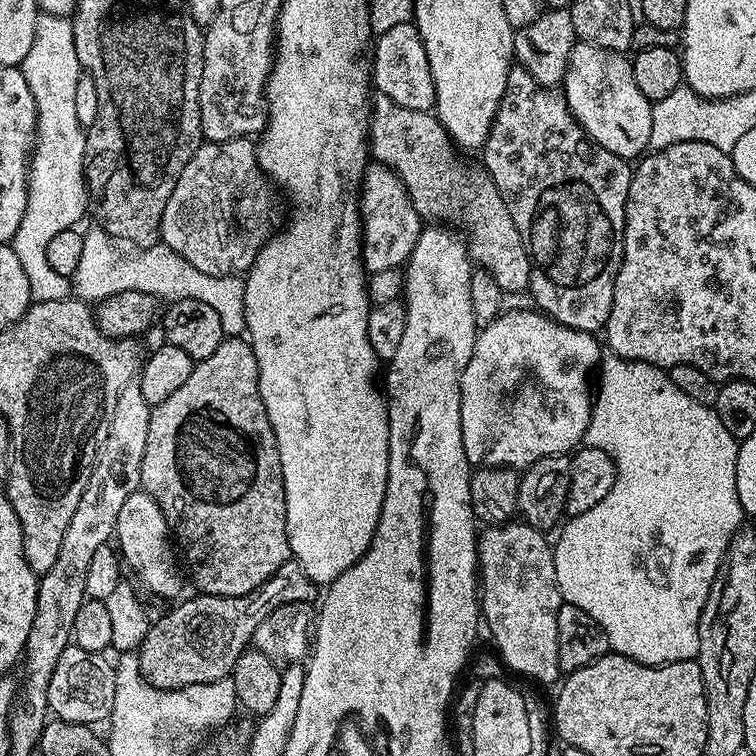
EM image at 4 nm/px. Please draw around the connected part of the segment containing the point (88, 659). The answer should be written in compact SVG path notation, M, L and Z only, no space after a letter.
M69 642L66 650L58 657L58 666L54 666L54 674L48 687L48 706L51 715L57 720L65 720L71 724L99 725L99 720L107 721L114 706L114 686L116 670L107 655L82 650Z

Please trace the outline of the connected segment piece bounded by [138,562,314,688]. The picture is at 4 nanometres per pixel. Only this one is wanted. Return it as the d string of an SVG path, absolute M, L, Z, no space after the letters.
M289 562L280 569L277 575L271 576L261 588L254 589L250 594L241 596L206 596L192 594L189 600L181 599L180 608L168 612L165 616L153 619L148 625L148 633L138 647L140 672L156 688L185 688L206 682L227 680L232 675L235 663L252 644L254 630L275 608L293 602L311 601L314 585L308 576L295 562Z

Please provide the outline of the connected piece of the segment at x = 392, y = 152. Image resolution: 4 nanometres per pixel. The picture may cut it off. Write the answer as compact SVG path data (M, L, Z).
M377 95L372 100L372 118L368 121L368 139L370 141L370 156L377 164L385 164L390 170L394 170L394 174L398 174L398 178L406 186L406 190L410 194L410 202L414 206L414 210L428 222L443 222L448 226L457 226L461 224L462 227L468 231L466 235L466 243L468 245L468 254L473 265L479 266L483 271L489 274L499 282L500 287L504 289L505 293L512 294L512 292L520 292L529 287L532 283L532 258L528 255L528 247L524 245L522 234L518 234L518 226L514 226L514 218L510 218L510 210L506 210L506 202L502 198L502 194L498 194L498 186L494 186L494 182L488 177L488 171L479 163L467 164L463 160L461 153L458 151L455 144L452 142L452 136L442 126L442 122L432 112L419 112L418 110L406 110L406 106L398 106L398 102L394 102L390 98Z

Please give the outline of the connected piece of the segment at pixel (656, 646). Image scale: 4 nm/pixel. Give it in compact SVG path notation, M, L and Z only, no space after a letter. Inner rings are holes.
M608 354L598 365L598 380L599 376L600 389L597 387L594 392L586 444L589 448L601 448L616 461L616 481L610 494L606 494L606 498L602 498L598 506L590 506L590 510L571 517L567 521L569 524L565 523L559 529L560 537L554 540L554 570L558 578L560 599L570 606L578 606L578 610L586 610L586 614L590 614L590 618L594 618L594 622L602 626L608 639L608 647L615 655L637 660L639 664L654 665L695 660L698 654L700 611L710 594L710 586L718 574L720 565L724 562L732 535L746 520L742 506L738 502L736 489L738 441L732 437L730 430L726 430L726 426L722 426L722 418L718 418L715 407L707 408L702 406L702 402L694 402L694 398L686 398L686 394L682 394L682 390L674 386L674 382L663 368L656 368L653 364L641 360L627 360Z

